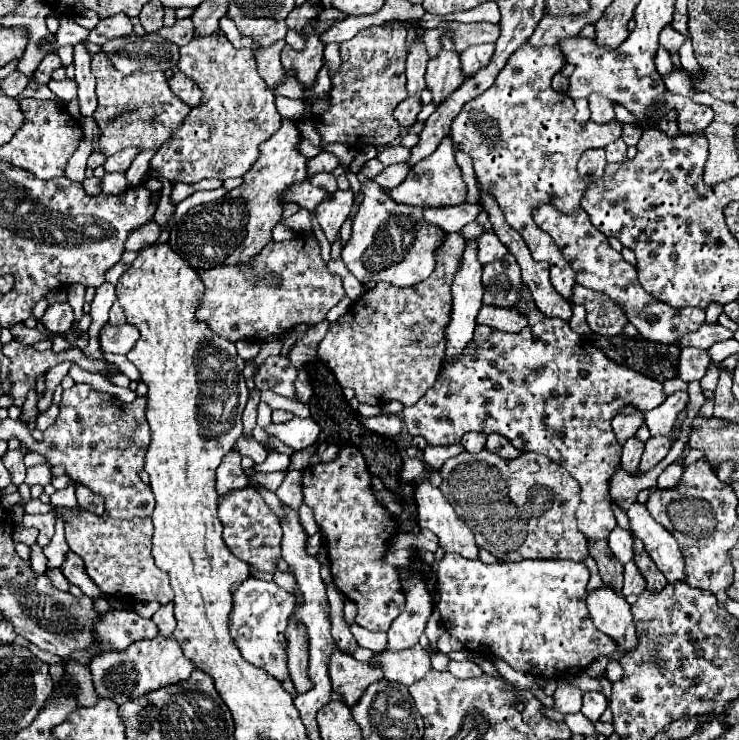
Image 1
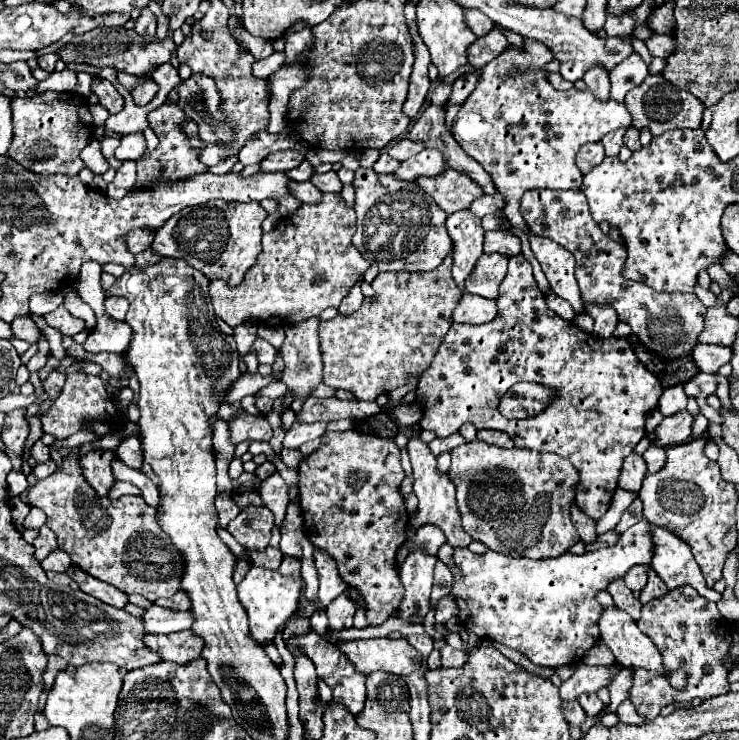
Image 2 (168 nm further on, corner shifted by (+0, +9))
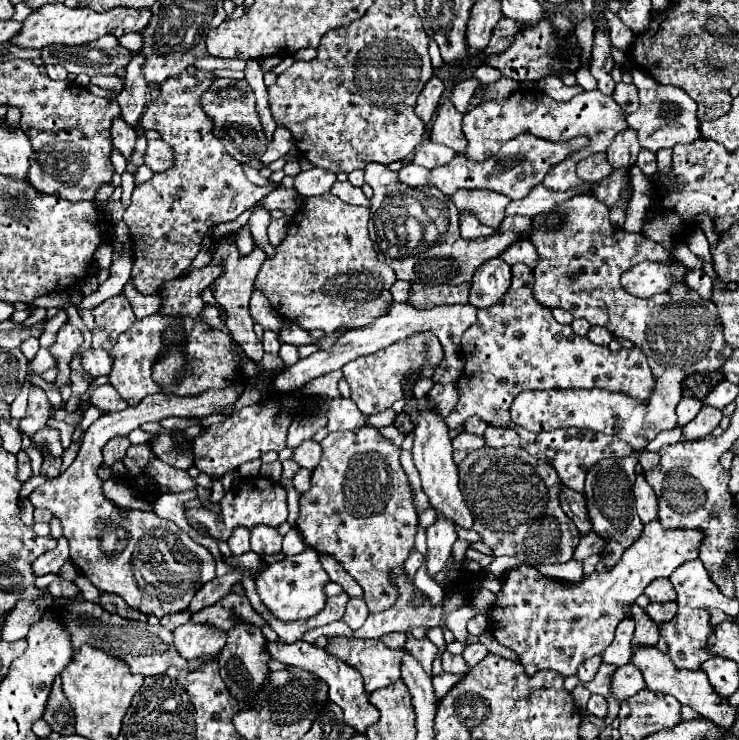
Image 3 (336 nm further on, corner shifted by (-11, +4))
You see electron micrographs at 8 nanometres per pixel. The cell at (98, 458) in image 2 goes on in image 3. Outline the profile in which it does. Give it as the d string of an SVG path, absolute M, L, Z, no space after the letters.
M116 437L116 439L110 439L106 445L104 445L104 461L102 465L104 467L112 467L114 463L122 461L126 457L126 451L130 447L130 441L128 437Z

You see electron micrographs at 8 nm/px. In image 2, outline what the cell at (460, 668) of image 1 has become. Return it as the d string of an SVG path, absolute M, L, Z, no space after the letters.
M443 646L439 652L441 652L443 668L459 668L467 662L467 652L463 652L463 650L453 650L451 646Z

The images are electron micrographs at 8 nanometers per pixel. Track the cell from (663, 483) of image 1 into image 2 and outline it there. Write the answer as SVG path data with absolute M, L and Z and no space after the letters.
M649 446L645 450L643 458L645 458L645 464L647 464L647 472L655 474L665 464L665 450L661 446Z

